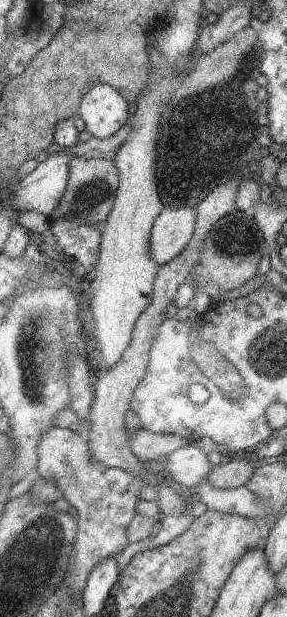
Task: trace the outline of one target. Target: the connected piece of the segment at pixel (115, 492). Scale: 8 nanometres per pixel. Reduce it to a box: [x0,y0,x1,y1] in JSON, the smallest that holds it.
[35,426,169,600]

